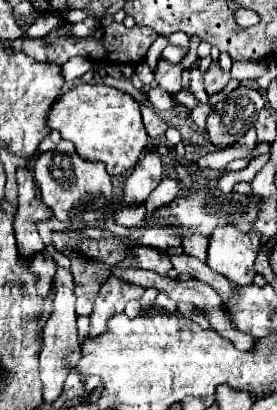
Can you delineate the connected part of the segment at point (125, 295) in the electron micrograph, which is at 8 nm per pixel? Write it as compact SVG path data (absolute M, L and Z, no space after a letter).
M110 276L108 282L100 288L100 294L94 302L94 310L90 314L90 336L98 336L106 332L108 318L112 314L124 312L124 306L130 300L139 300L143 293L143 288L128 286L120 278Z

